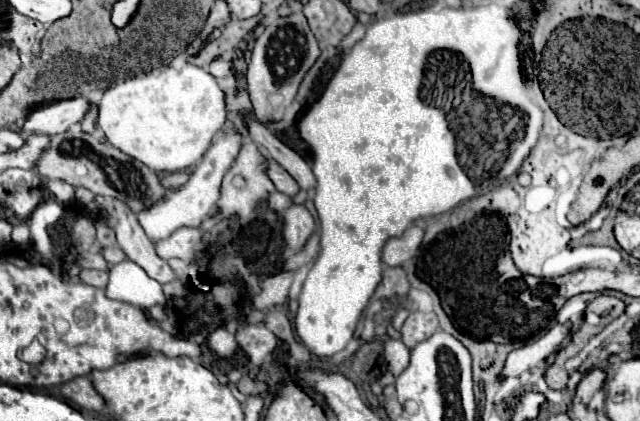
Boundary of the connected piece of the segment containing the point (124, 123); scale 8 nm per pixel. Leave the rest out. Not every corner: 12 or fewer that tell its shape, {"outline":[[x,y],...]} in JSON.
{"outline":[[185,48],[115,82],[107,140],[157,174],[193,168],[227,118]]}

